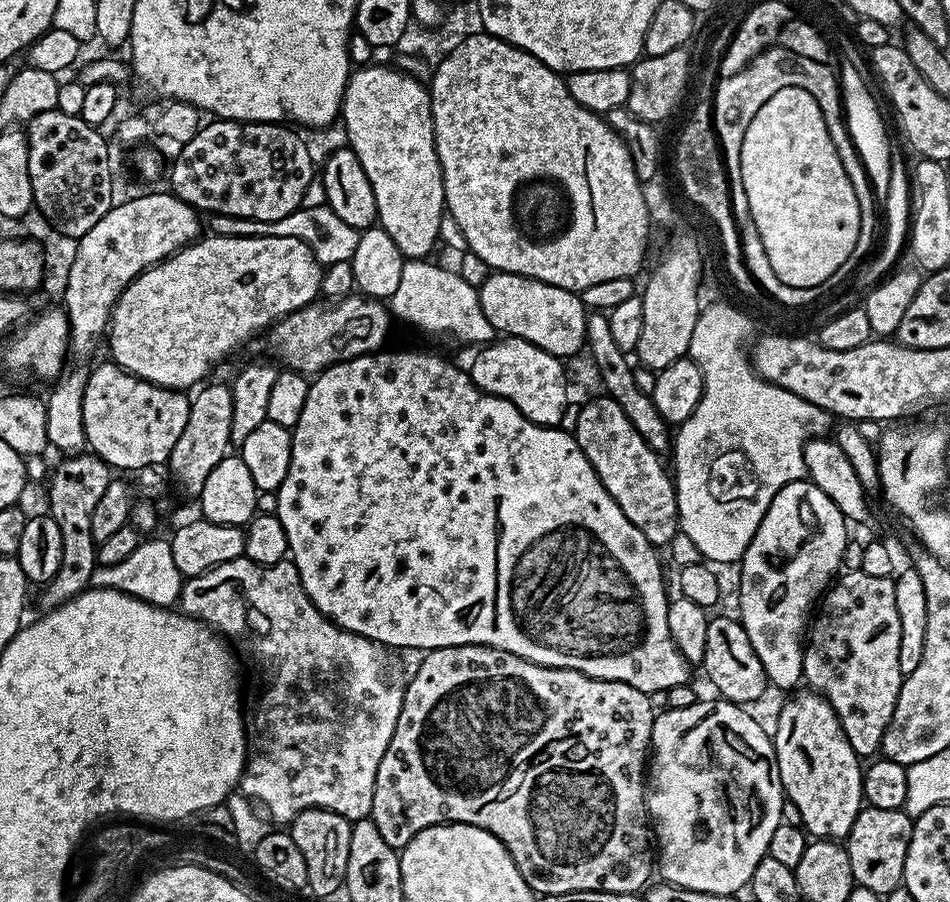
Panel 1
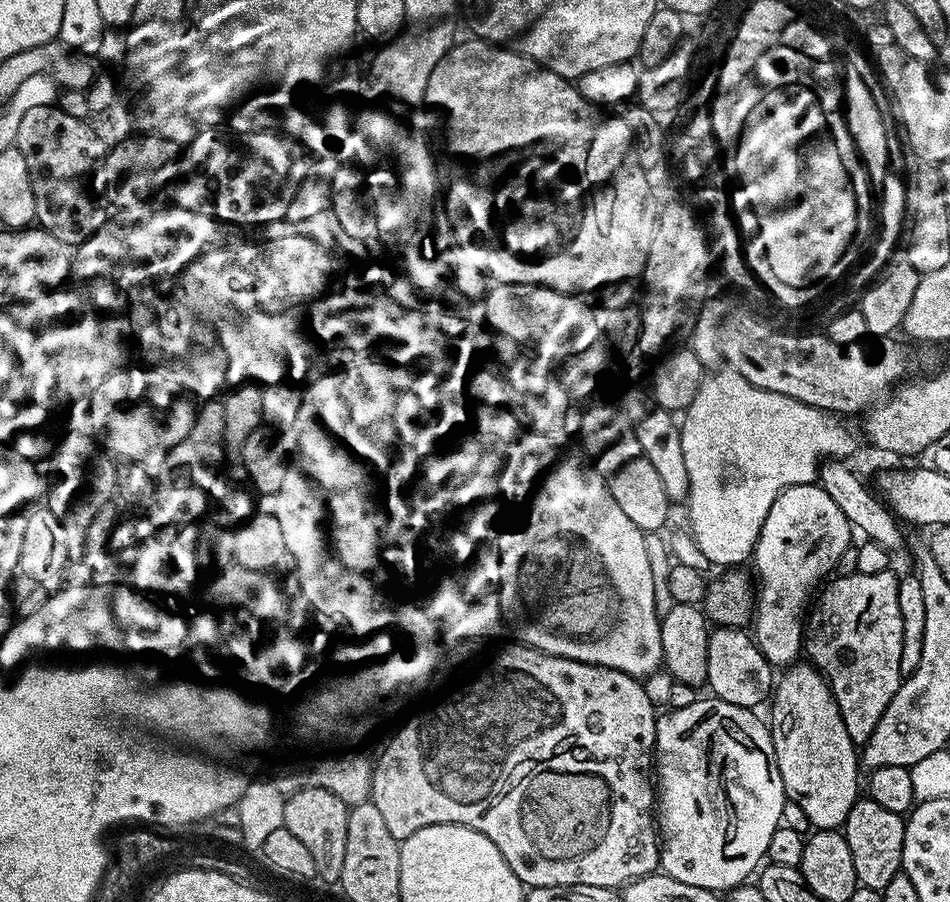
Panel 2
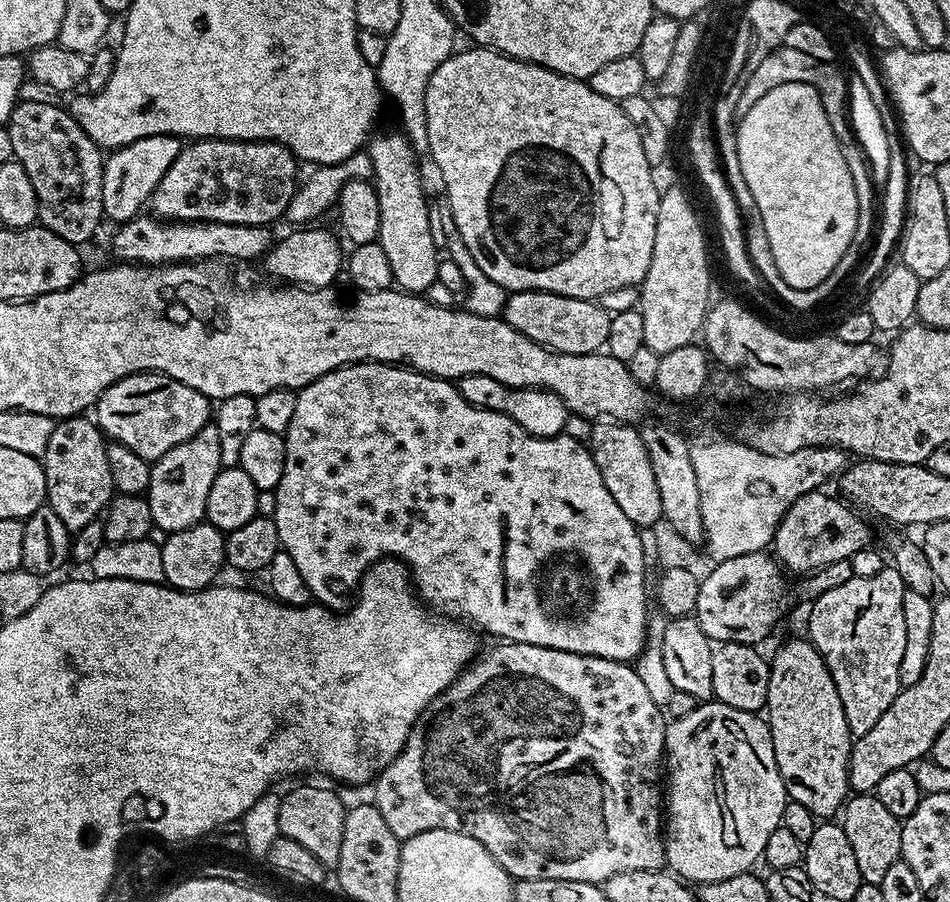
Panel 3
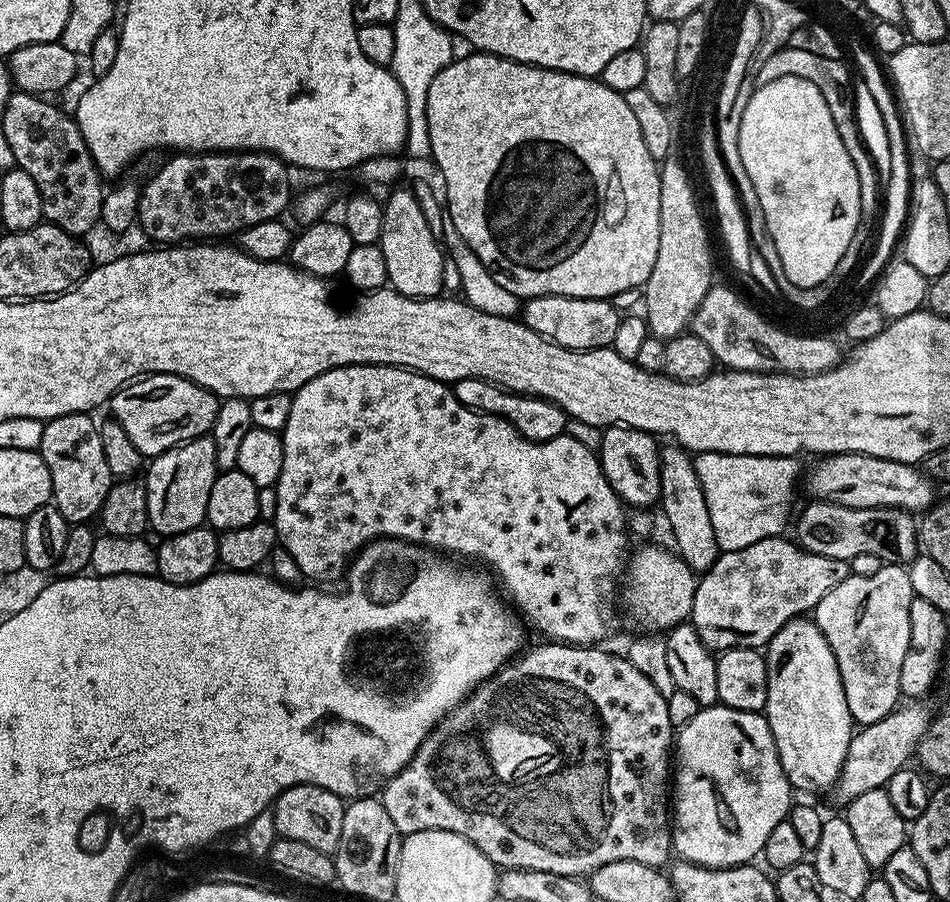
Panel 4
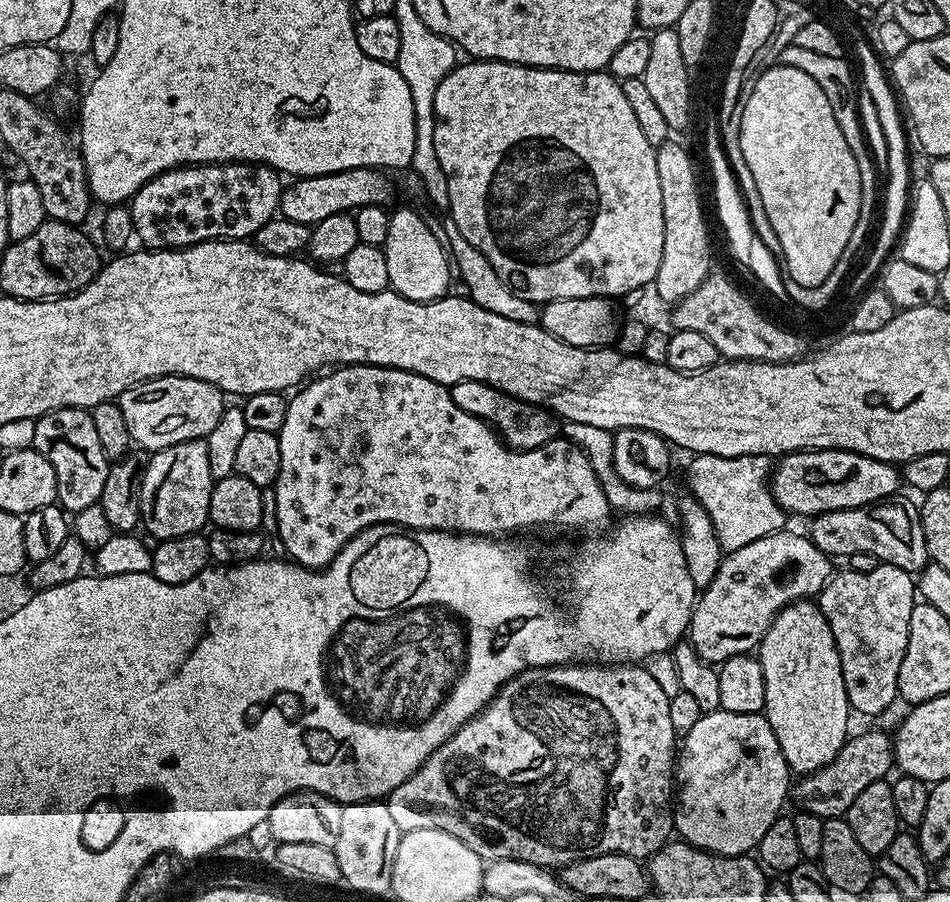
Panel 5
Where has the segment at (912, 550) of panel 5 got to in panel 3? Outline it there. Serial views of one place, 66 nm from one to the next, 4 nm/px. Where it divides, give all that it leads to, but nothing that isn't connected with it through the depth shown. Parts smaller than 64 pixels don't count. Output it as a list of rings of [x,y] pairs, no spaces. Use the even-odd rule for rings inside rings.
[[[817,490],[798,497],[776,528],[774,556],[785,569],[811,573],[869,547],[868,524],[840,501]]]

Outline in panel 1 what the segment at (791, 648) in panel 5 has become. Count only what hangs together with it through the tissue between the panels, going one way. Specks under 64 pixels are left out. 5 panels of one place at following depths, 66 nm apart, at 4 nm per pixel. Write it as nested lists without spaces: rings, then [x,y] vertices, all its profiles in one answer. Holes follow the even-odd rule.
[[[811,690],[797,691],[793,700],[784,704],[780,717],[774,728],[776,745],[776,761],[778,774],[784,787],[787,803],[793,804],[800,812],[800,824],[809,837],[822,840],[843,841],[854,826],[854,818],[858,818],[864,798],[864,773],[861,757],[850,746],[842,726],[838,722],[838,714],[819,692]]]

